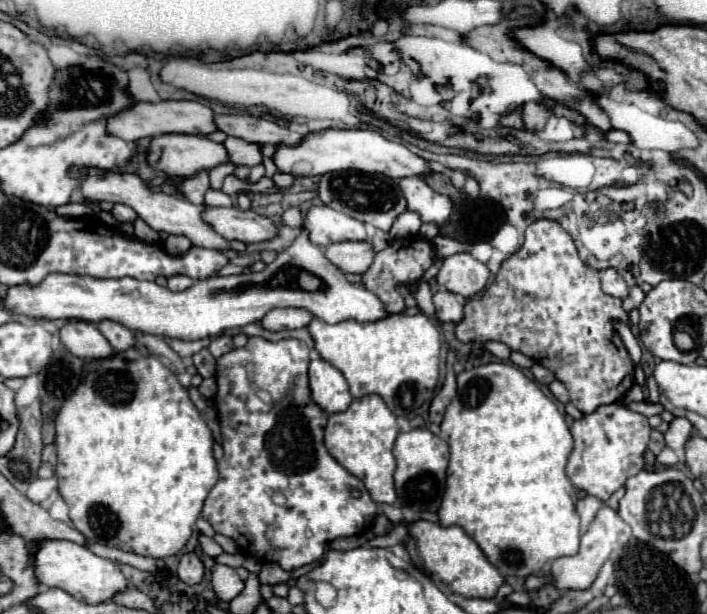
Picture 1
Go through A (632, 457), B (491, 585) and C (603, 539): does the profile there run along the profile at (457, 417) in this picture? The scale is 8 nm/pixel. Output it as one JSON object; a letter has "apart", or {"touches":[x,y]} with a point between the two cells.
{"A":{"touches":[568,459]},"B":{"touches":[477,544]},"C":{"touches":[567,555]}}

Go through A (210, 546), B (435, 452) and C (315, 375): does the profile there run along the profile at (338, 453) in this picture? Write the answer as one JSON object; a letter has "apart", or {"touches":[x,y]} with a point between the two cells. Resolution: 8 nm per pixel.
{"A":"apart","B":{"touches":[395,461]},"C":{"touches":[344,410]}}

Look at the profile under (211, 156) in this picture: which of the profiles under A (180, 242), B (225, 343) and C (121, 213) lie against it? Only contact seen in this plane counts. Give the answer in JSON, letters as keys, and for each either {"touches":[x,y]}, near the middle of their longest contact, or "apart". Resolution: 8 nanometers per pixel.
{"A":"apart","B":"apart","C":"apart"}

